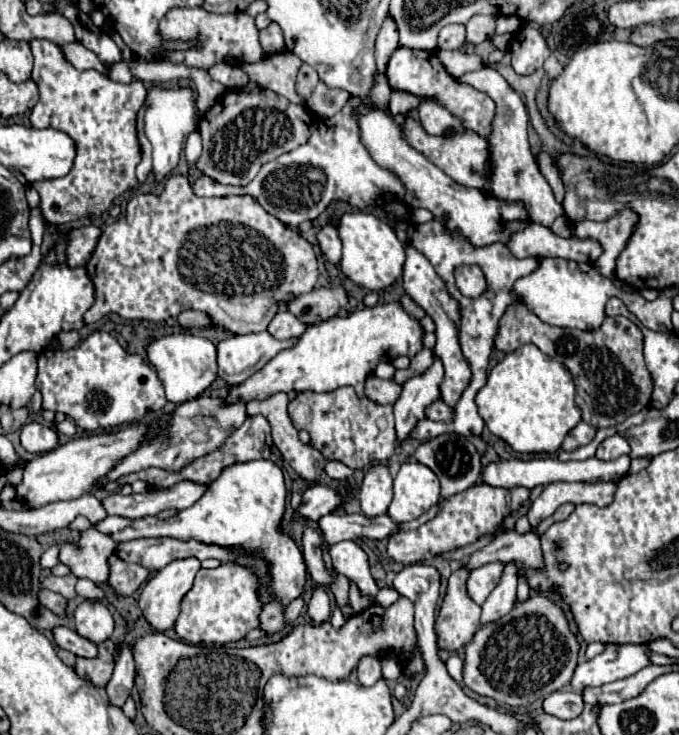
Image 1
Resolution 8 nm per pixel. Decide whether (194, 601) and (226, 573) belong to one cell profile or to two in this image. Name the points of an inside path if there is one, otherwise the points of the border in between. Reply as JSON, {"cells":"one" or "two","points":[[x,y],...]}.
{"cells":"one","points":[[195,609],[215,597]]}

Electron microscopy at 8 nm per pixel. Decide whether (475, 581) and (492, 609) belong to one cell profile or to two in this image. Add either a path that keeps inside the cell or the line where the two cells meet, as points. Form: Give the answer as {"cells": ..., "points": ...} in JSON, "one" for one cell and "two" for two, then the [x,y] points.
{"cells":"two","points":[[482,605],[489,597],[492,589],[499,583],[504,565]]}

